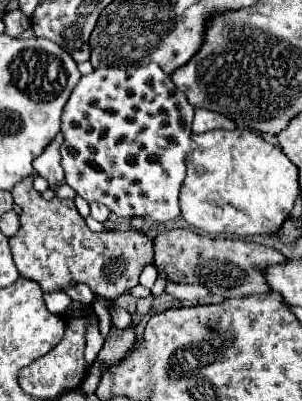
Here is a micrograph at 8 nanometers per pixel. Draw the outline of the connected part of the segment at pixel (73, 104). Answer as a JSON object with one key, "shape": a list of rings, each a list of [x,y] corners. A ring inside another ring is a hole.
{"shape":[[[148,64],[148,66],[130,66],[126,68],[96,68],[92,74],[82,76],[80,82],[76,84],[76,88],[72,90],[72,96],[68,100],[68,104],[64,106],[64,114],[62,114],[62,134],[64,134],[64,144],[60,148],[62,152],[62,166],[66,172],[66,184],[72,186],[78,196],[82,196],[86,202],[102,202],[104,206],[108,206],[116,216],[120,218],[150,218],[156,222],[170,222],[174,218],[180,216],[178,210],[178,192],[182,186],[182,180],[186,176],[186,164],[184,158],[190,150],[190,134],[192,134],[192,118],[194,118],[194,108],[188,104],[188,100],[184,98],[184,94],[174,86],[174,82],[170,80],[168,74],[162,72],[160,66],[156,64]]]}

